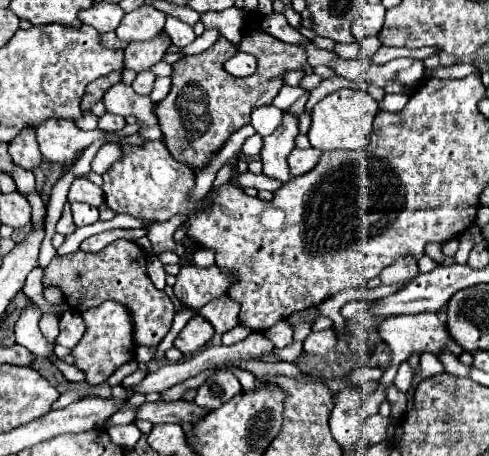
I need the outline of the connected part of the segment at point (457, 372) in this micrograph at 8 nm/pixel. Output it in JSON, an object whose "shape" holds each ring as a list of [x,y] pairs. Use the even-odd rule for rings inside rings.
{"shape":[[[441,351],[441,355],[437,355],[437,359],[439,359],[439,363],[443,365],[445,373],[451,375],[451,377],[457,377],[457,379],[459,379],[459,377],[469,377],[469,373],[471,373],[471,367],[463,365],[463,363],[459,361],[459,357],[449,355],[449,351]]]}

